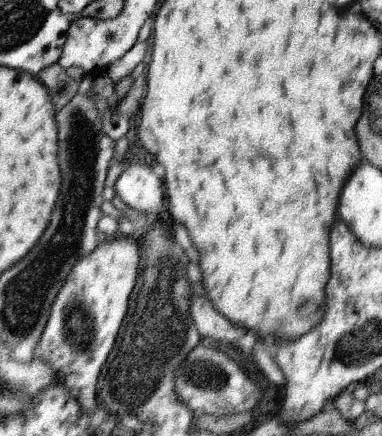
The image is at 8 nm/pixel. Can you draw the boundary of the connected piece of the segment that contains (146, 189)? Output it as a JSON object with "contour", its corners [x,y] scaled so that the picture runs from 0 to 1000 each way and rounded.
{"contour":[[[332,376],[304,413],[298,436],[319,477],[414,493],[429,475],[429,415],[387,378]]]}

